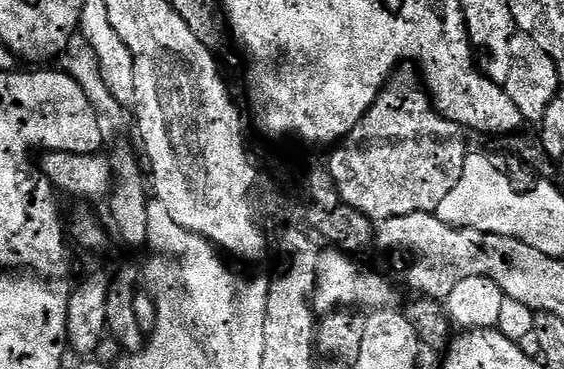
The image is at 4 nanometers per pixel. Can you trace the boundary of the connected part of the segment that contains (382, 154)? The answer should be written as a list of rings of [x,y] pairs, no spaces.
[[[397,68],[393,70],[391,78],[372,107],[362,116],[360,123],[331,151],[332,159],[326,170],[332,176],[332,183],[336,185],[341,203],[370,219],[430,214],[436,211],[442,200],[446,200],[446,196],[450,196],[450,188],[454,188],[454,184],[458,184],[462,176],[464,161],[470,153],[464,137],[466,134],[460,125],[442,117],[435,110],[417,71],[412,68]]]

